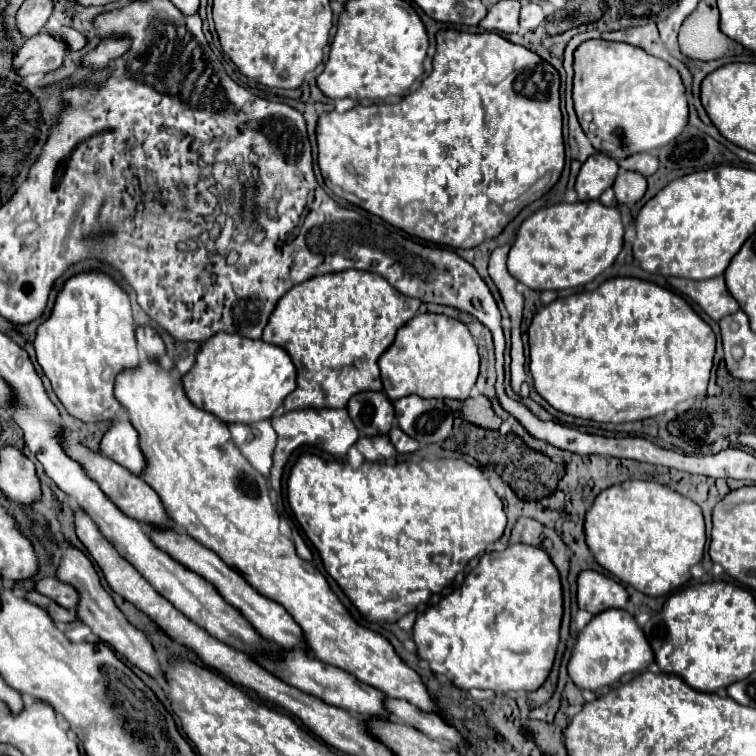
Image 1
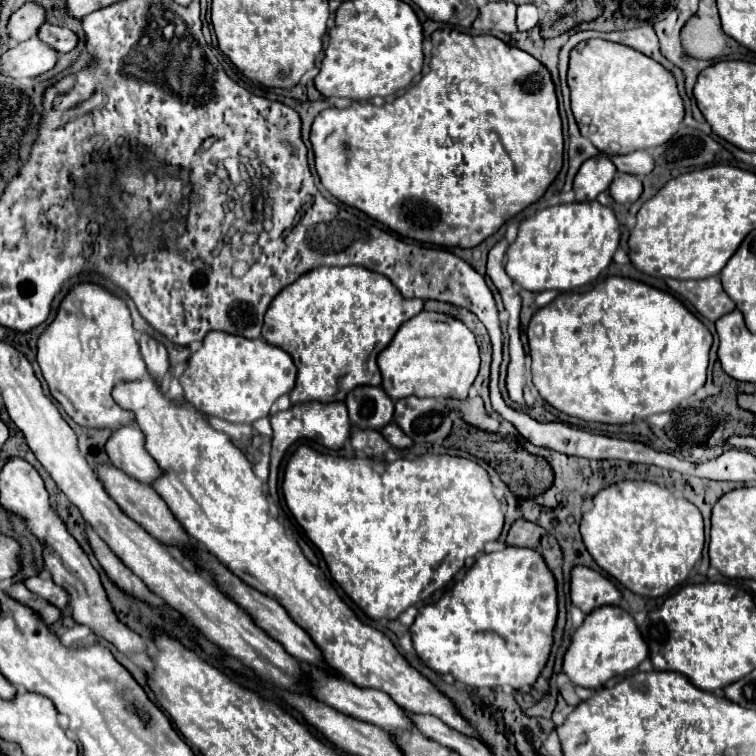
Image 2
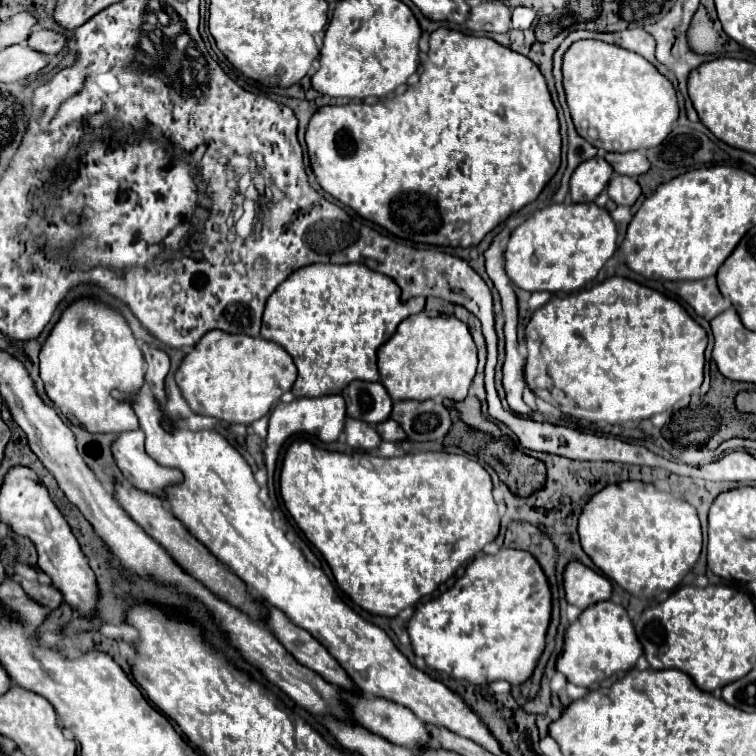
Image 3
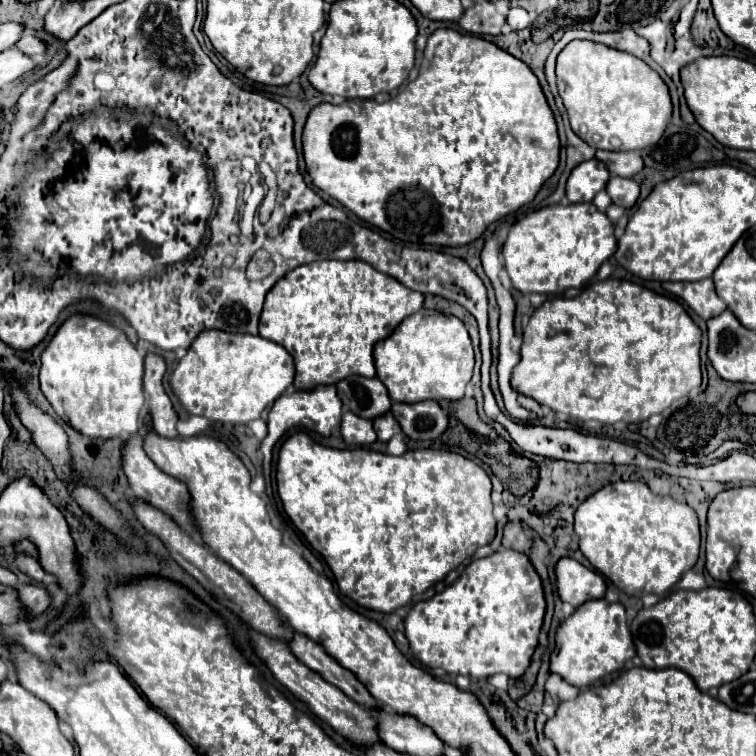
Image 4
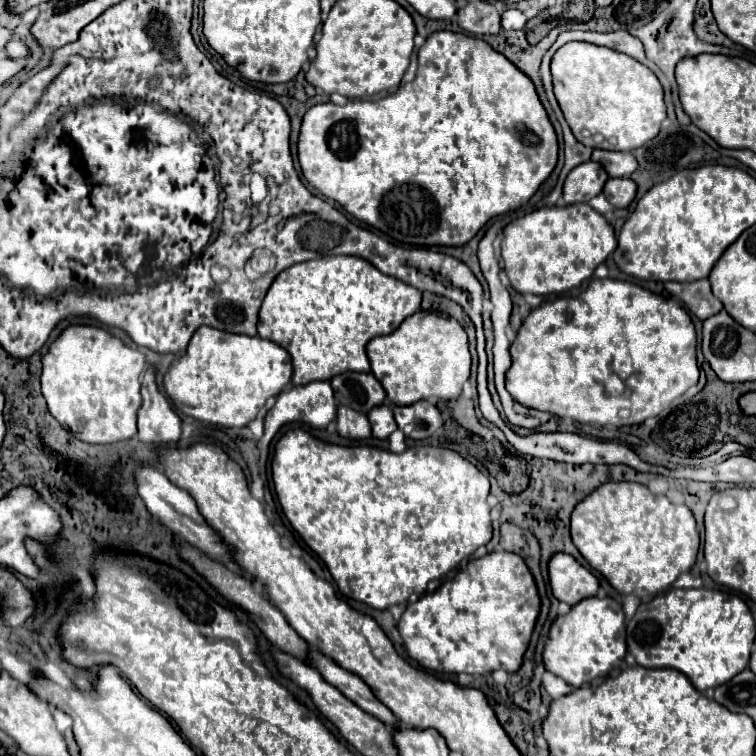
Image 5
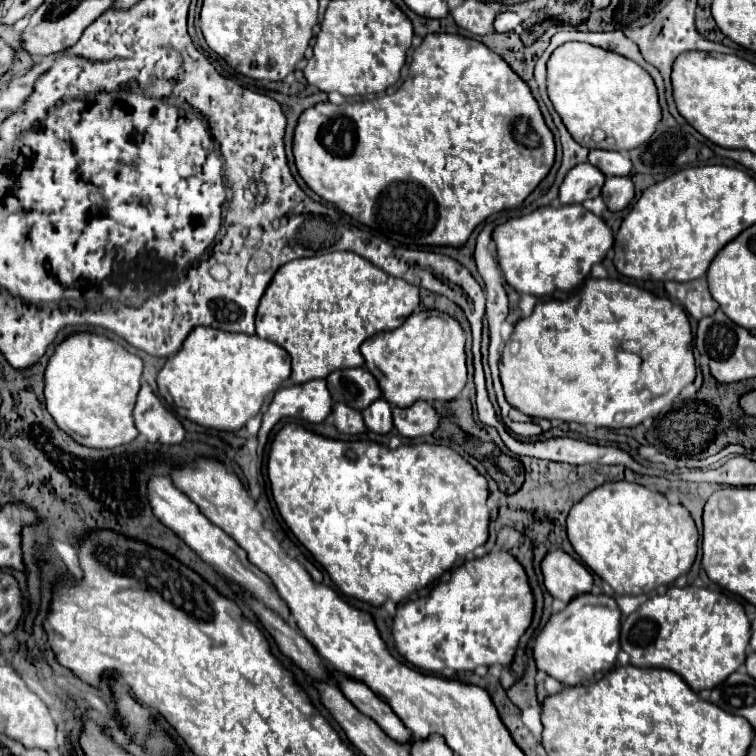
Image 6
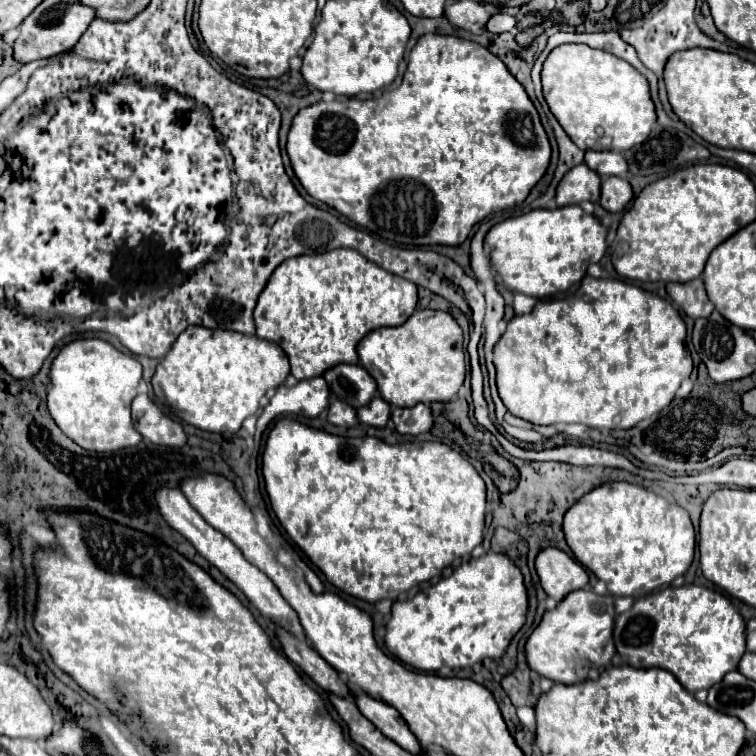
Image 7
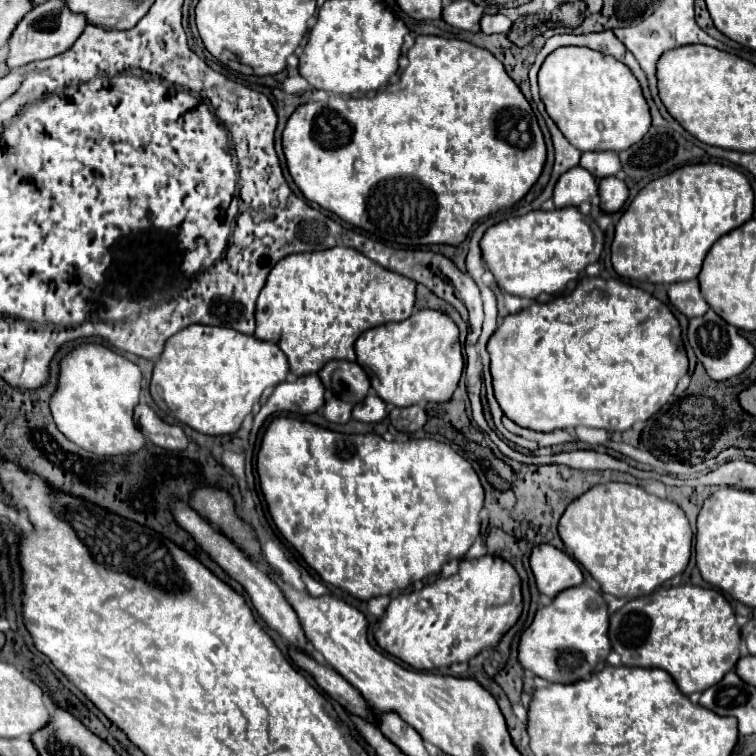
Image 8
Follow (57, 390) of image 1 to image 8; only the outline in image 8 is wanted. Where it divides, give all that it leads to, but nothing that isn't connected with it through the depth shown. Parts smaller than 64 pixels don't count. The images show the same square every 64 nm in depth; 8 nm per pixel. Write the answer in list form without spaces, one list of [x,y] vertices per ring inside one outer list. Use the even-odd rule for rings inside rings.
[[[82,344],[60,362],[60,388],[50,400],[50,410],[60,432],[92,454],[140,452],[146,442],[132,416],[140,390],[142,372],[136,364],[102,344]]]

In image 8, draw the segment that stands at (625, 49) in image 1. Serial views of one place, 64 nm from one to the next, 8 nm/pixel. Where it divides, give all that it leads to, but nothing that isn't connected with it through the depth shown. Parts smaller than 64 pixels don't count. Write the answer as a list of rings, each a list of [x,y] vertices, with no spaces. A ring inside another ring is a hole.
[[[566,46],[566,48],[558,48],[552,54],[548,54],[538,72],[538,88],[540,88],[540,98],[546,106],[548,116],[556,122],[564,138],[572,146],[580,148],[582,152],[586,150],[612,150],[612,152],[628,150],[648,132],[650,122],[652,122],[640,84],[632,76],[630,68],[618,62],[616,58],[604,56],[590,48]]]

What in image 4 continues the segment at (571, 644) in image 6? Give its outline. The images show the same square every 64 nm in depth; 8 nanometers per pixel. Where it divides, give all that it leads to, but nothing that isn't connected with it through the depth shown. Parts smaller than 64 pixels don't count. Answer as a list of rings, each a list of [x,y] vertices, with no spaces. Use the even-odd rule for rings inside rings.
[[[598,598],[584,602],[572,616],[560,622],[556,630],[556,648],[550,654],[550,672],[560,674],[576,688],[588,688],[592,682],[604,678],[606,674],[620,670],[632,656],[634,646],[624,606],[620,602]]]

